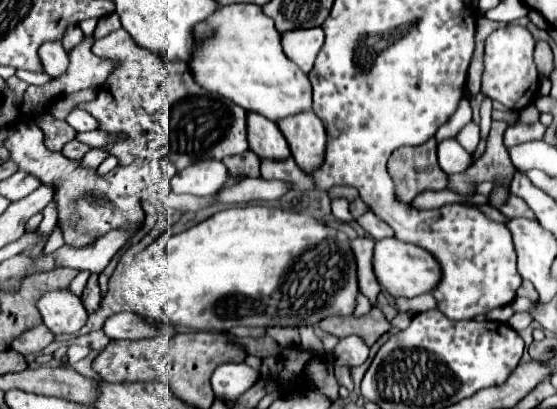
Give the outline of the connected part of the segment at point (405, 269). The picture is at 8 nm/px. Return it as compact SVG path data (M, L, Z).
M383 238L375 242L375 252L373 252L373 272L381 284L381 288L399 298L413 298L425 292L431 292L431 288L435 288L437 280L439 280L439 264L437 260L423 248L401 242L397 238Z

